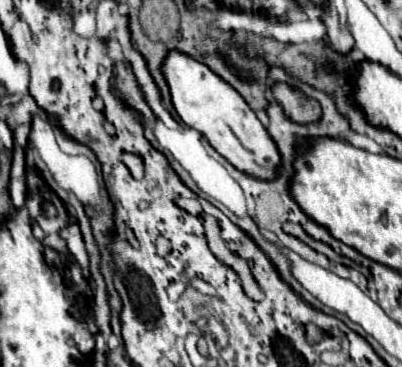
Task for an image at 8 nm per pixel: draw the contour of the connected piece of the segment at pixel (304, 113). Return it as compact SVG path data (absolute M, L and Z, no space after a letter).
M276 84L270 90L272 98L280 102L284 112L296 122L314 122L320 118L320 106L314 100L304 98L300 92L290 90L286 84Z

